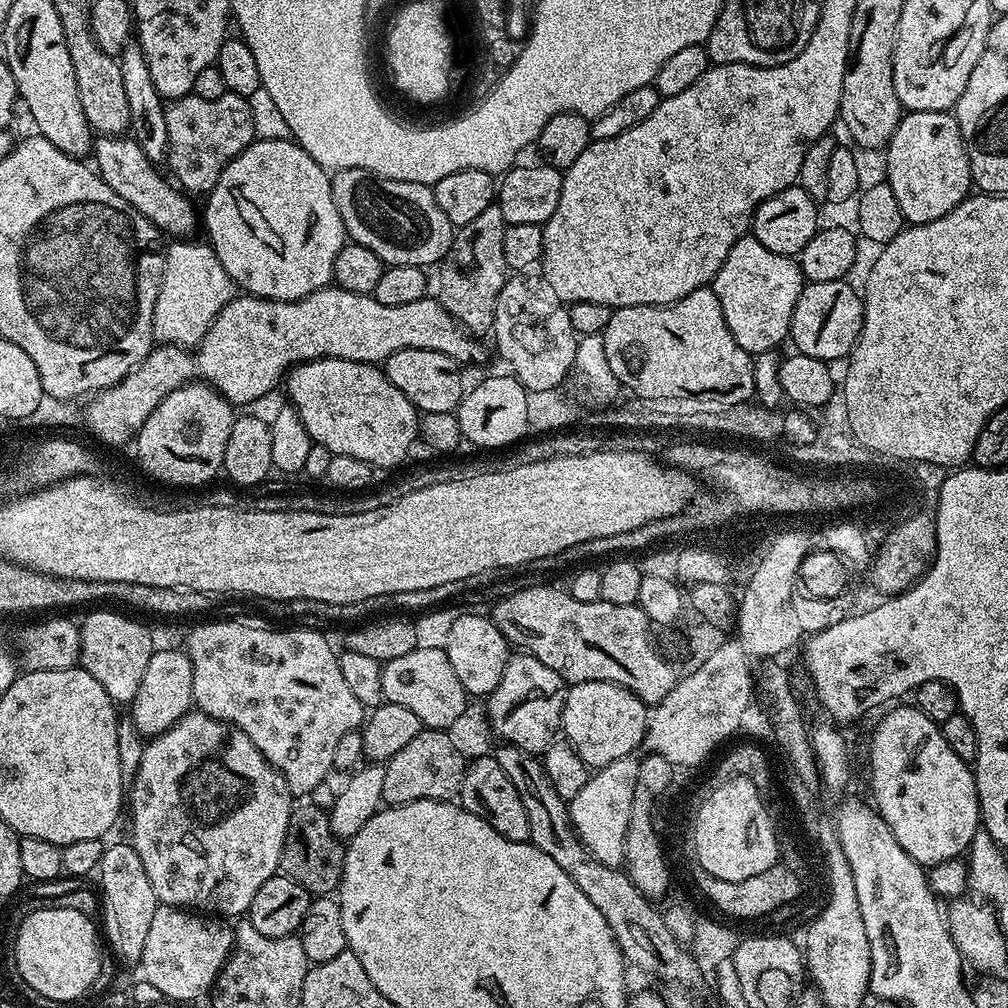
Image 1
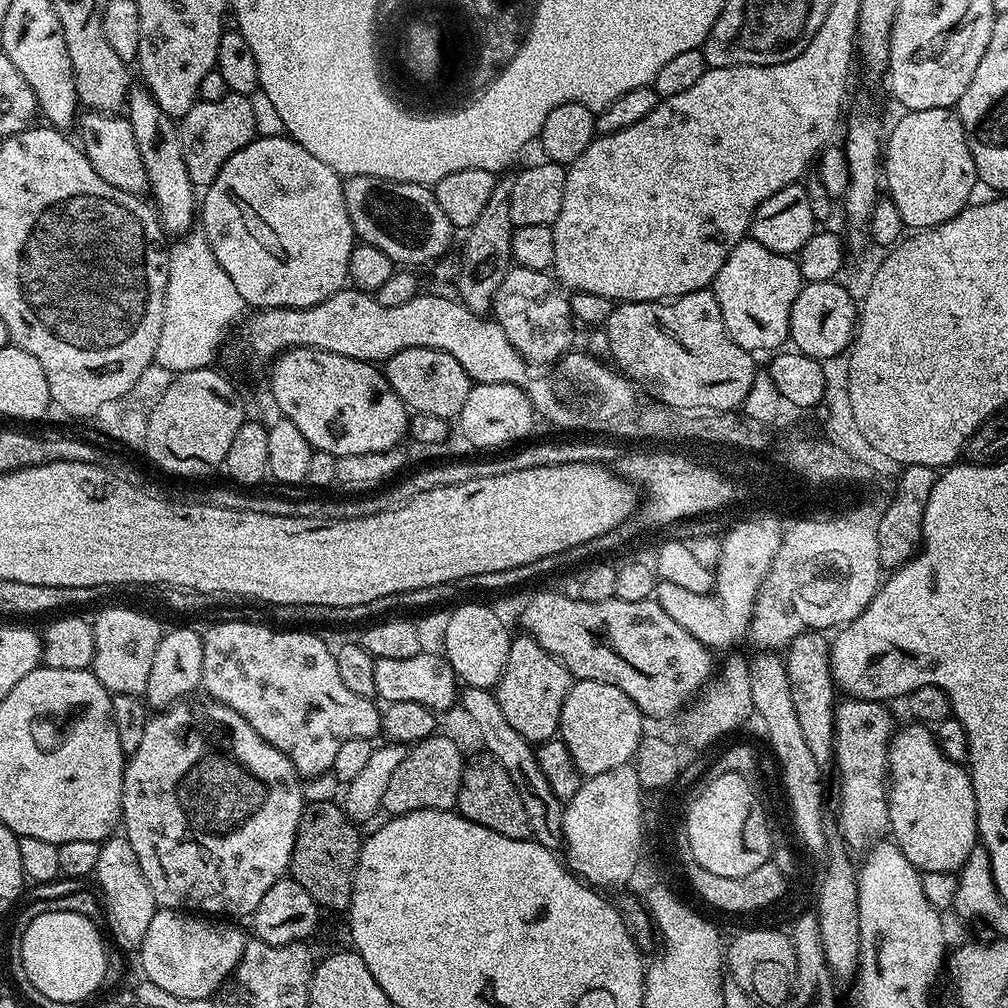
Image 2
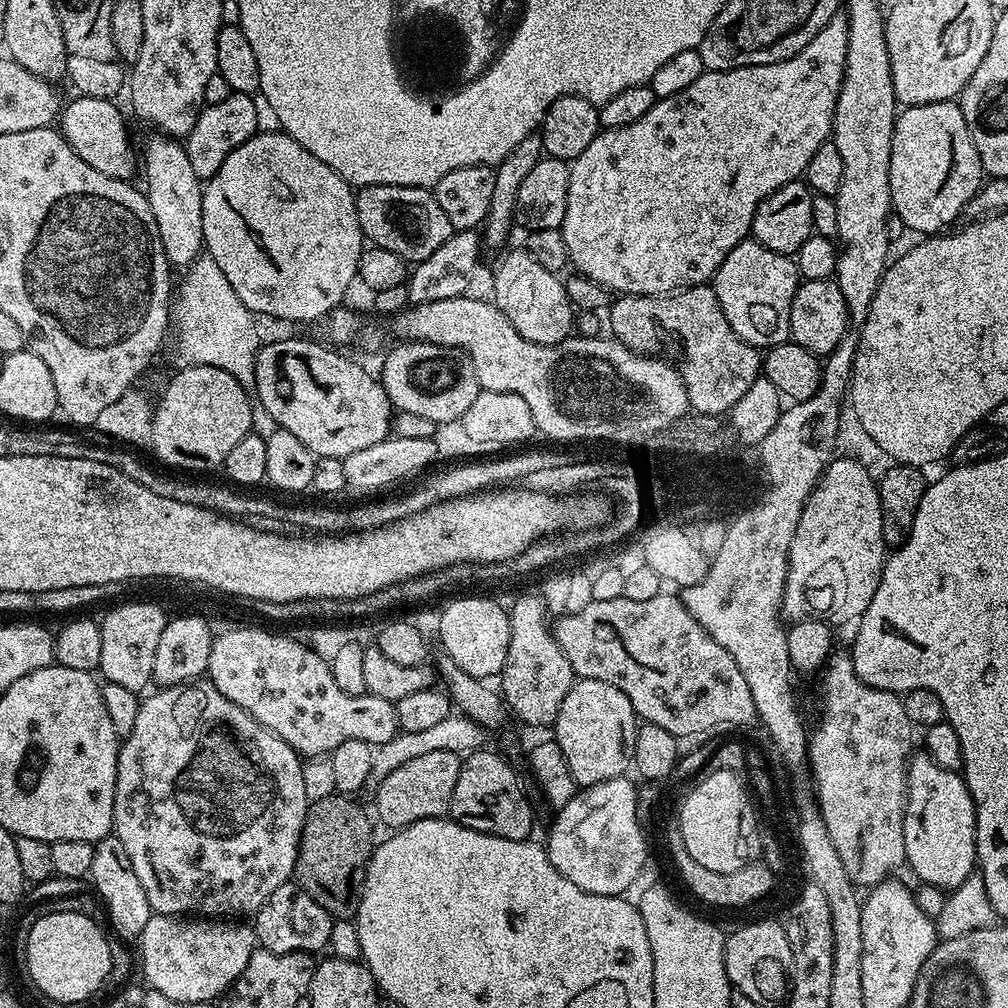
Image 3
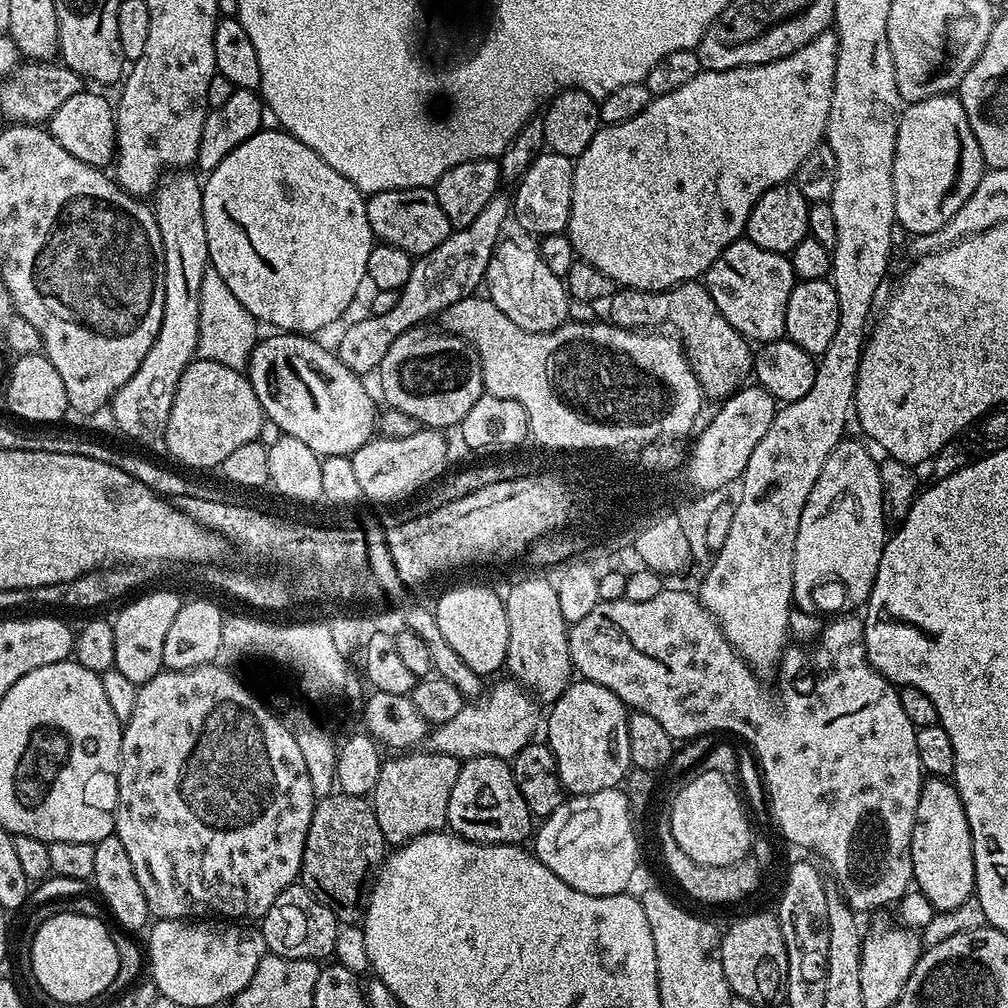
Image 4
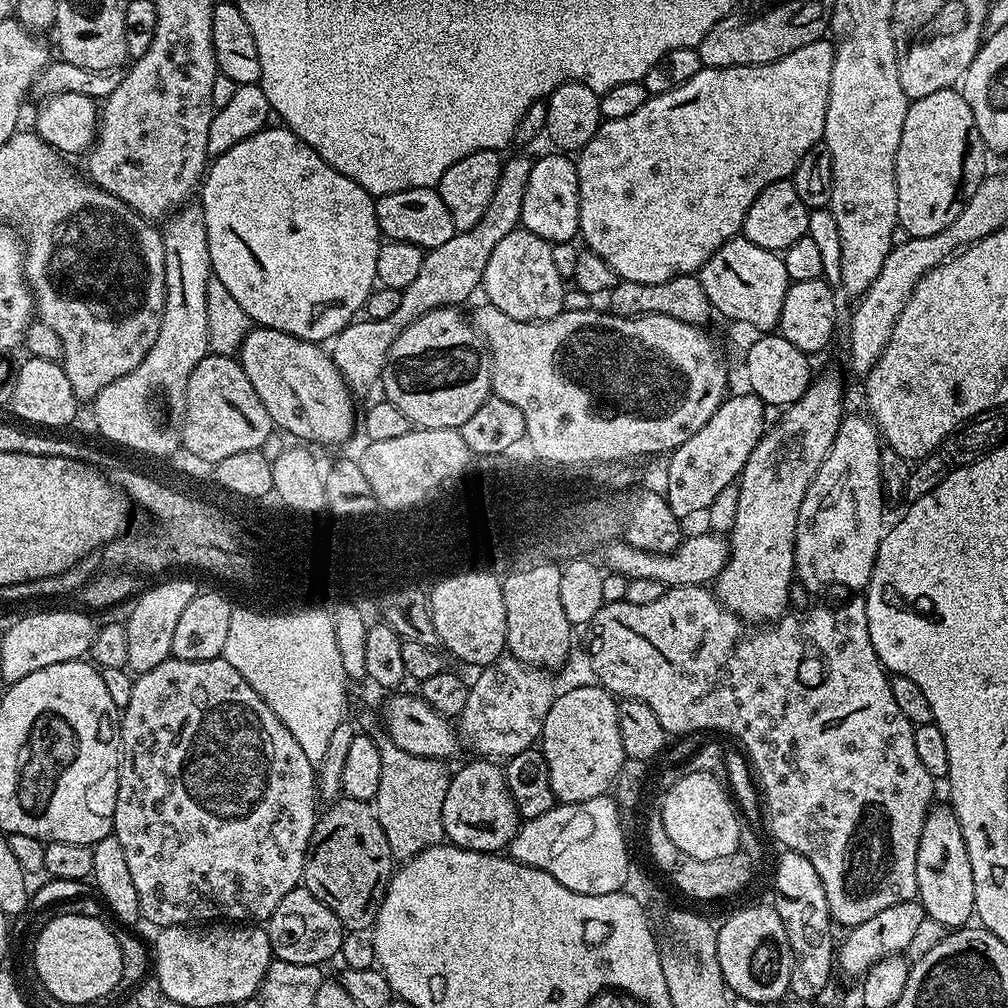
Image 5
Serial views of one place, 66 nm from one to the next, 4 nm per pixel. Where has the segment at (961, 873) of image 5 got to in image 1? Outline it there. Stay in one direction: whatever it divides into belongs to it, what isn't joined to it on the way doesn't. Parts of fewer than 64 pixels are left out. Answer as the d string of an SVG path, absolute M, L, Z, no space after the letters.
M911 703L901 708L889 707L884 717L876 724L870 744L870 768L872 770L872 797L881 818L890 826L898 846L922 866L955 860L967 853L974 834L982 826L980 799L976 793L976 777L969 761L958 758L950 750L941 725L932 720L921 708Z

